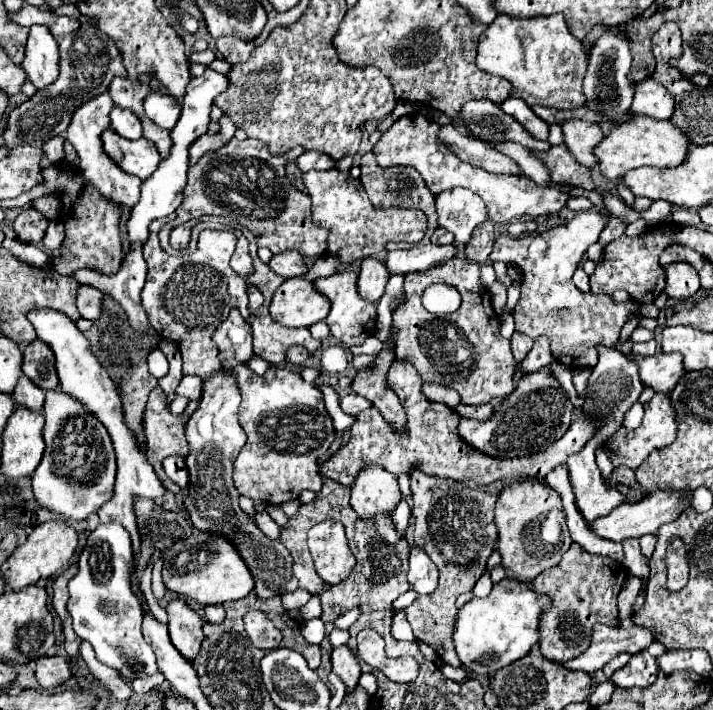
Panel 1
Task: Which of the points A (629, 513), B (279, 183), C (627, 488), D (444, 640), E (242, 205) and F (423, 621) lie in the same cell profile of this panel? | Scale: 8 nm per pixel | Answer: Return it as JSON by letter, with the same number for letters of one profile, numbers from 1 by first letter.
{"A":1,"B":2,"C":3,"D":4,"E":2,"F":4}

